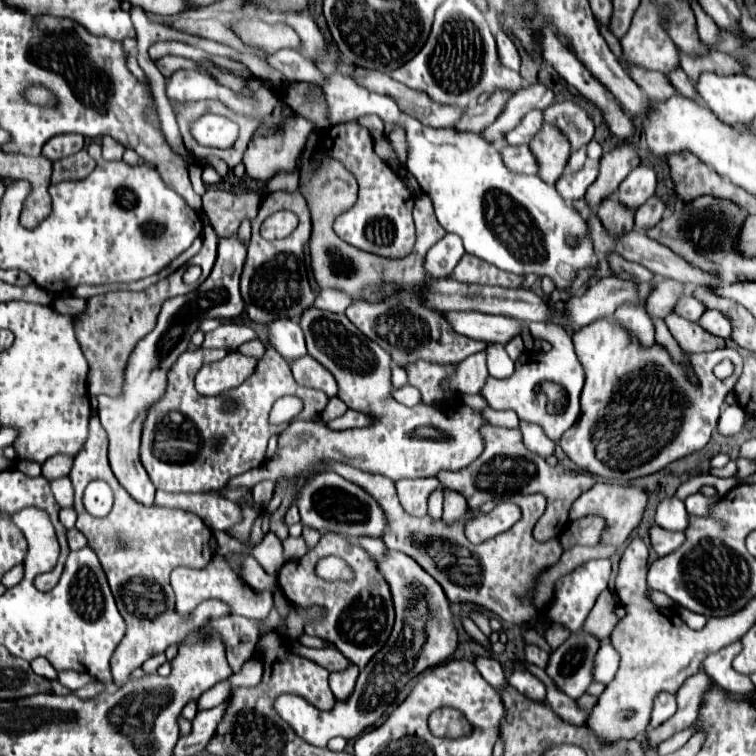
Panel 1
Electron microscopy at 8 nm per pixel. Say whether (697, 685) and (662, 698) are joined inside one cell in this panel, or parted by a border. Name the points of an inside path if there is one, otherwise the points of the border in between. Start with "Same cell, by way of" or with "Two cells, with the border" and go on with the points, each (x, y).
Two cells, with the border (649, 728), (660, 727), (665, 721), (667, 721), (667, 719), (669, 719), (669, 717), (672, 717), (677, 712), (676, 694)

